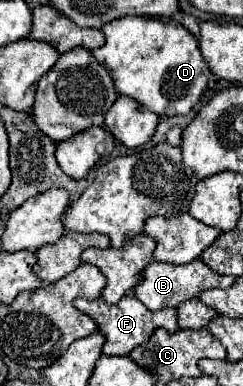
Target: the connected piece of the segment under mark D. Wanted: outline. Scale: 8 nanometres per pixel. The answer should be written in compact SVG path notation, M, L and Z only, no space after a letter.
M126 16L118 18L114 22L108 22L102 26L104 32L104 46L96 48L92 56L100 62L100 66L108 68L114 80L114 88L118 94L124 94L128 98L134 98L140 102L144 108L150 112L158 114L160 118L164 116L184 116L188 114L200 100L200 96L206 90L210 70L206 66L206 60L200 54L198 40L176 20L160 20L160 18L150 18L150 16Z

